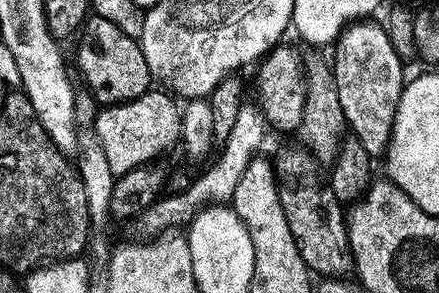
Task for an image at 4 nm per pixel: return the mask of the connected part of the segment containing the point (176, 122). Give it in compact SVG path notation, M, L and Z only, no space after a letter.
M149 91L132 101L108 105L96 112L93 137L105 151L105 163L109 163L111 173L118 175L133 171L139 165L146 165L155 159L158 153L180 144L183 117L180 102L170 92L155 92Z

